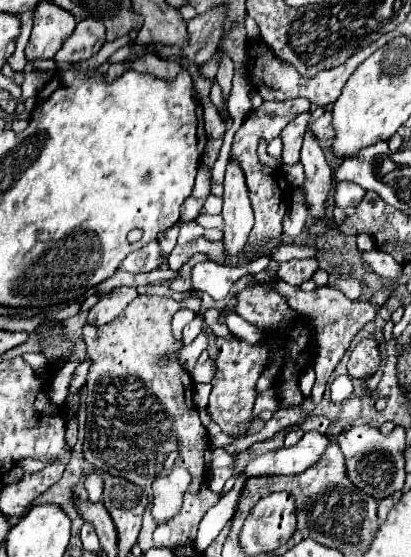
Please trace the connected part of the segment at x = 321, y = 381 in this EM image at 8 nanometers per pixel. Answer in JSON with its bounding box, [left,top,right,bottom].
[236,279,378,451]

